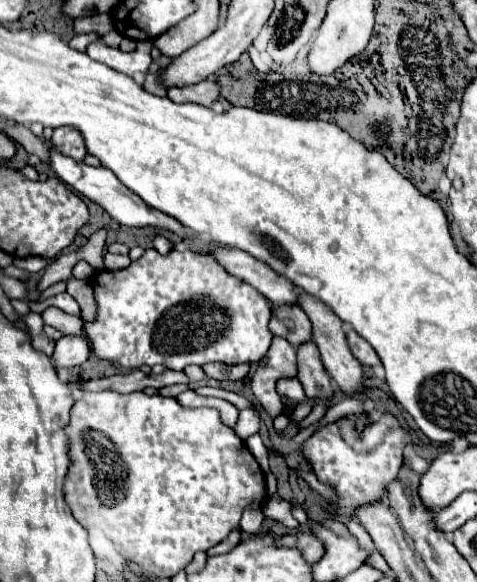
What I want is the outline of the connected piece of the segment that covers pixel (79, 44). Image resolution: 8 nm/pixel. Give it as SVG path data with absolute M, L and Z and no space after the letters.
M90 32L90 34L84 34L84 36L74 36L74 38L70 40L70 46L72 46L74 50L78 50L78 52L86 52L88 44L94 42L96 38L100 38L96 32Z

